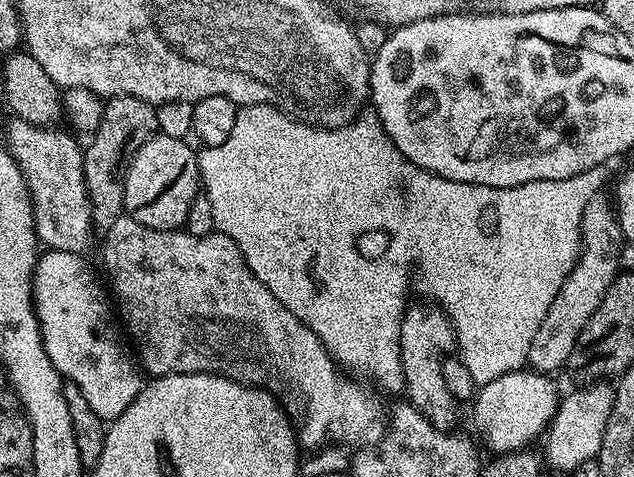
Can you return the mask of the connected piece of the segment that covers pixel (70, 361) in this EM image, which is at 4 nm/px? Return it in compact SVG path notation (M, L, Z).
M45 249L33 269L33 309L37 312L43 347L51 363L65 381L75 383L83 391L87 403L91 403L91 411L108 423L123 415L141 394L143 373L134 354L125 353L126 342L110 298L109 301L105 298L85 259L80 253Z

